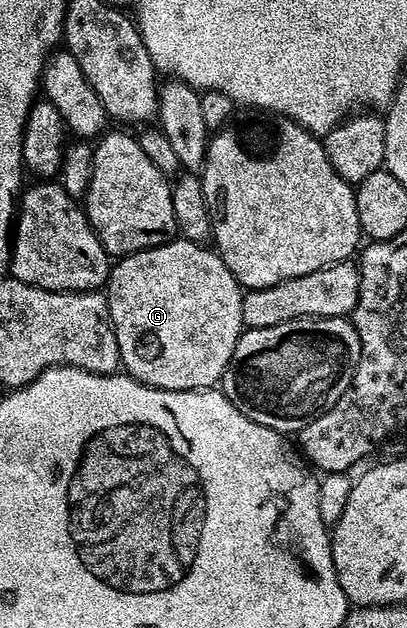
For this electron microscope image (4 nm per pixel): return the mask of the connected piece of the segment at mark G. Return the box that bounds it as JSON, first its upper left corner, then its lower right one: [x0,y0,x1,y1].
[106,239,246,393]

